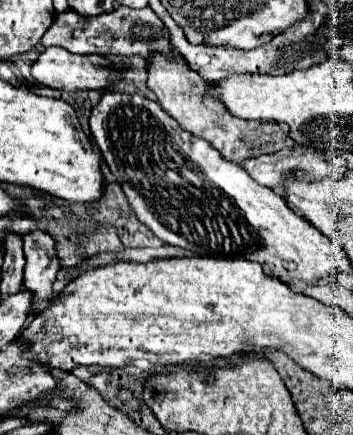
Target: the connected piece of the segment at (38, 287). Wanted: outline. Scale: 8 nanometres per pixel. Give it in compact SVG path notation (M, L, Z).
M31 231L23 237L25 243L25 287L35 293L29 315L43 311L53 299L53 281L59 271L59 257L55 251L55 239L47 231Z

